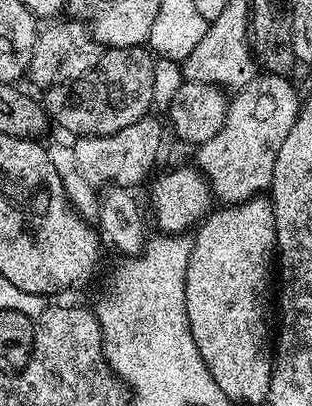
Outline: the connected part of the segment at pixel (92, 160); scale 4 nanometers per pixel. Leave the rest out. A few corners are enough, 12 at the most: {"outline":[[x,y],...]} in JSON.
{"outline":[[152,114],[72,140],[83,177],[136,188],[161,151]]}

